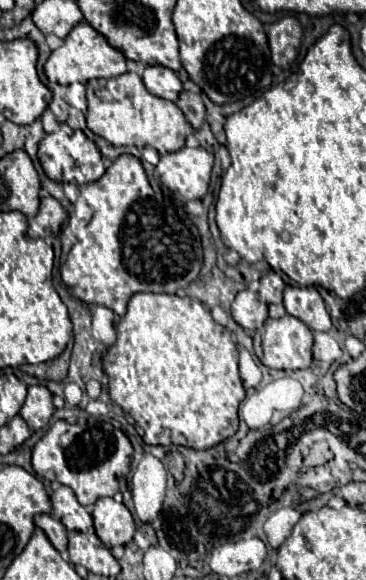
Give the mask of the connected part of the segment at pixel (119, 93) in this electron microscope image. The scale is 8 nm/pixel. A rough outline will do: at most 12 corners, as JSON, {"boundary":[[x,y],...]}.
{"boundary":[[133,72],[87,82],[87,127],[144,166],[147,147],[177,152],[183,112]]}

